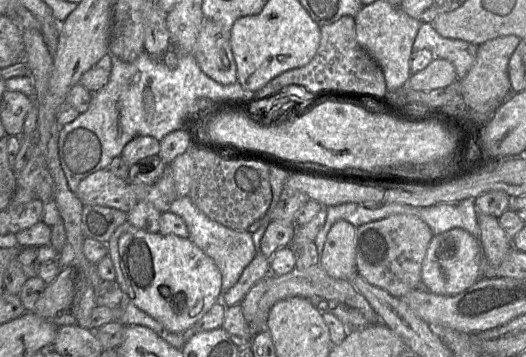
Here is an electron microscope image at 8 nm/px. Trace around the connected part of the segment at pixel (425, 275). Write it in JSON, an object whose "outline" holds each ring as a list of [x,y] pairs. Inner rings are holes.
{"outline":[[[461,228],[434,235],[421,268],[421,284],[437,295],[457,295],[481,278],[481,245],[477,238]]]}

